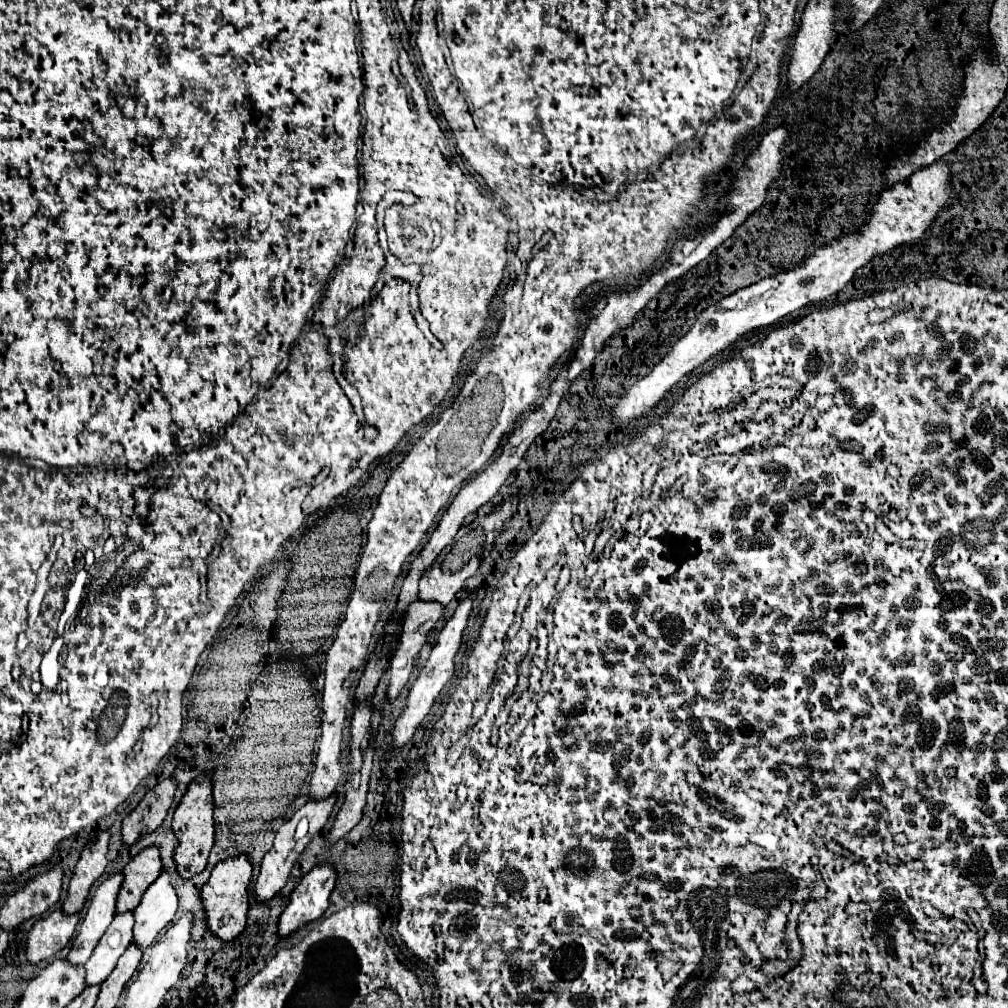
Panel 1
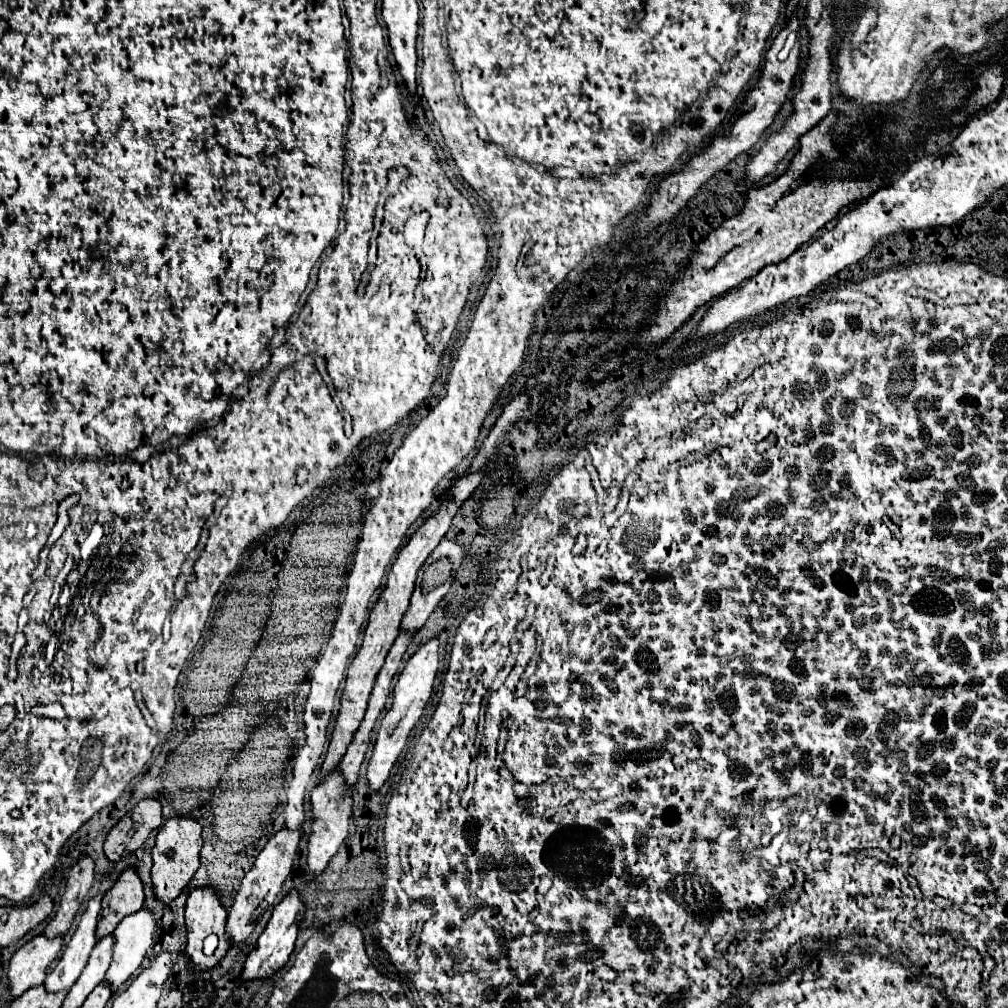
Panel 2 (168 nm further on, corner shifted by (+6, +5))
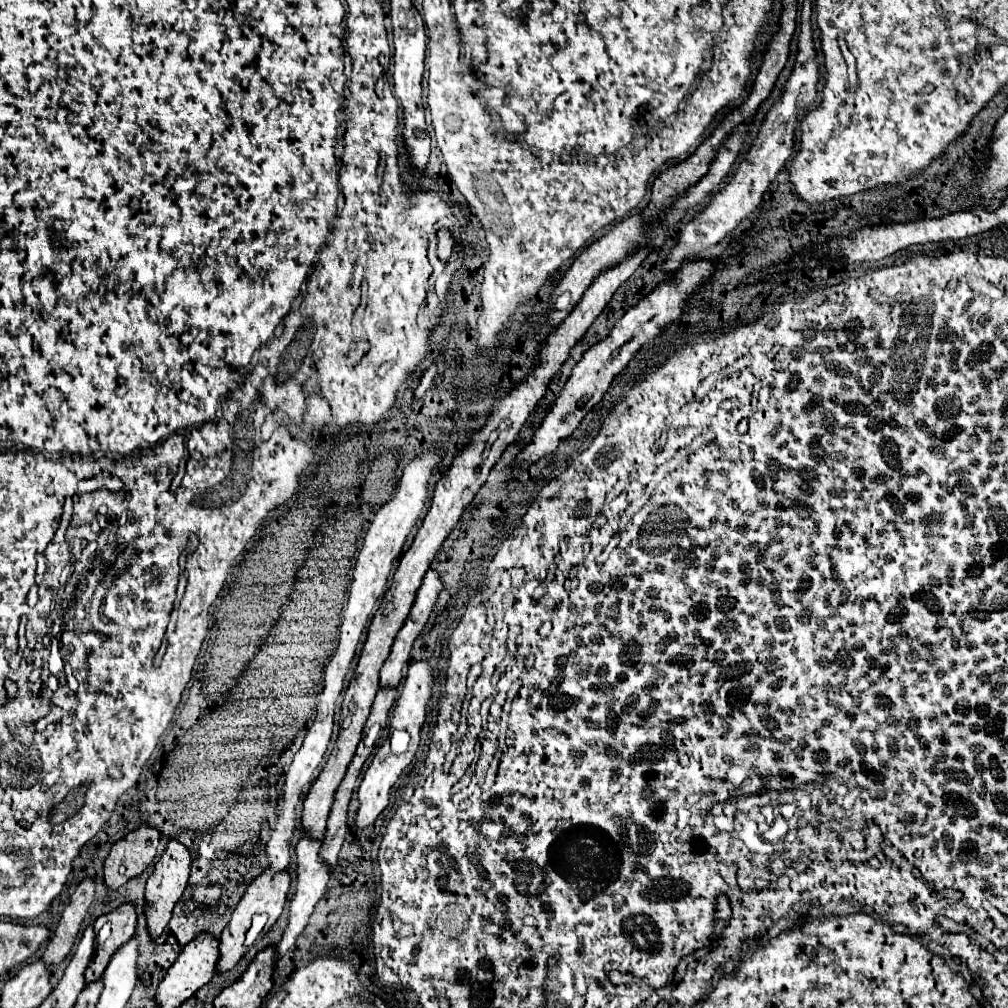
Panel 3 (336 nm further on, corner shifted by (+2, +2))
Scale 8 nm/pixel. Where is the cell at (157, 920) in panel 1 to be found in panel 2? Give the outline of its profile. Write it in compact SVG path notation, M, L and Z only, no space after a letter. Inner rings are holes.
M145 908L119 922L113 932L113 960L103 978L103 984L109 986L111 992L117 992L141 966L147 950L153 946L155 926L155 916Z

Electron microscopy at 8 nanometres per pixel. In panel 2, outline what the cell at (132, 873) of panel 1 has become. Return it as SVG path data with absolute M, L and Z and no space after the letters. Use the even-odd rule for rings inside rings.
M127 868L119 876L115 886L103 896L103 908L107 908L109 914L97 926L97 932L95 932L97 940L111 934L127 914L133 914L135 910L143 908L143 900L145 900L143 882L139 880L133 868Z

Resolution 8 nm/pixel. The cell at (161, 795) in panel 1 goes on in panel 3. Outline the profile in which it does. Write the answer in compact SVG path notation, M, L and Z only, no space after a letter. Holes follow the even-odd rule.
M143 823L113 843L109 857L105 859L105 885L109 889L119 889L131 877L141 875L153 861L159 839L161 829Z

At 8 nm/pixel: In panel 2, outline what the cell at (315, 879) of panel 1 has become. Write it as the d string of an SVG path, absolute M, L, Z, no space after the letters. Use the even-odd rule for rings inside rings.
M295 890L289 896L285 896L281 904L275 906L267 928L263 930L263 934L259 936L257 946L253 948L253 952L249 952L249 956L245 960L243 982L251 982L251 980L257 980L257 978L271 978L279 968L285 966L285 962L289 960L289 954L293 952L293 946L295 946L299 922L303 920L301 910L303 910L303 902L299 900L299 894Z

